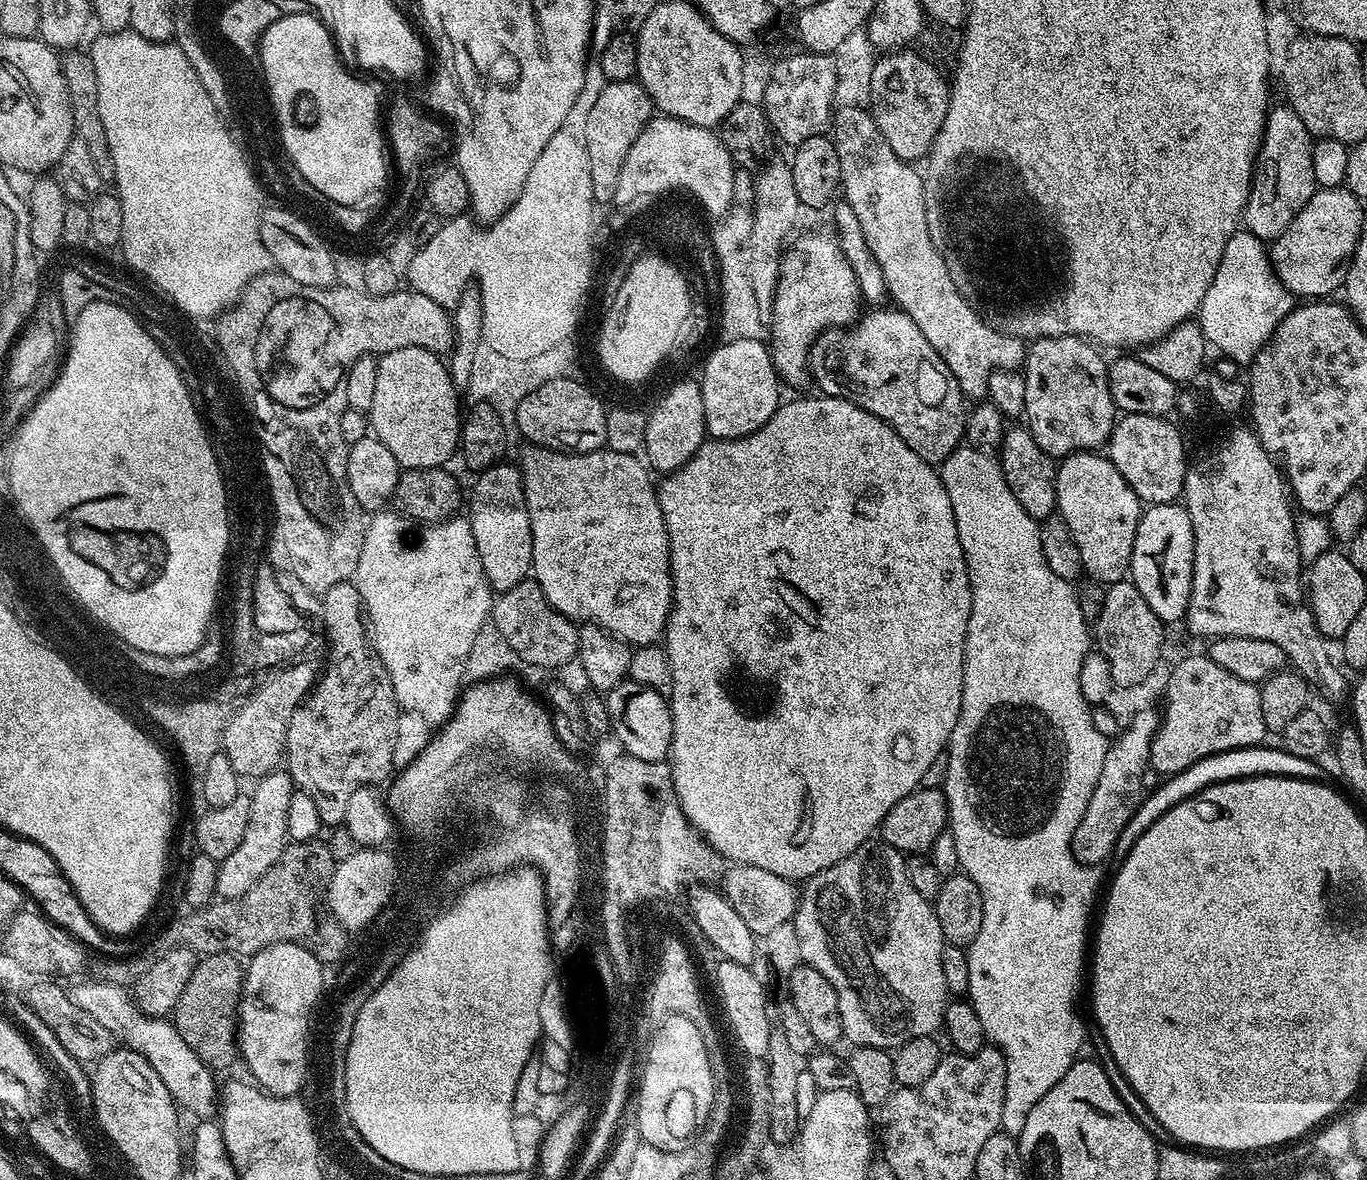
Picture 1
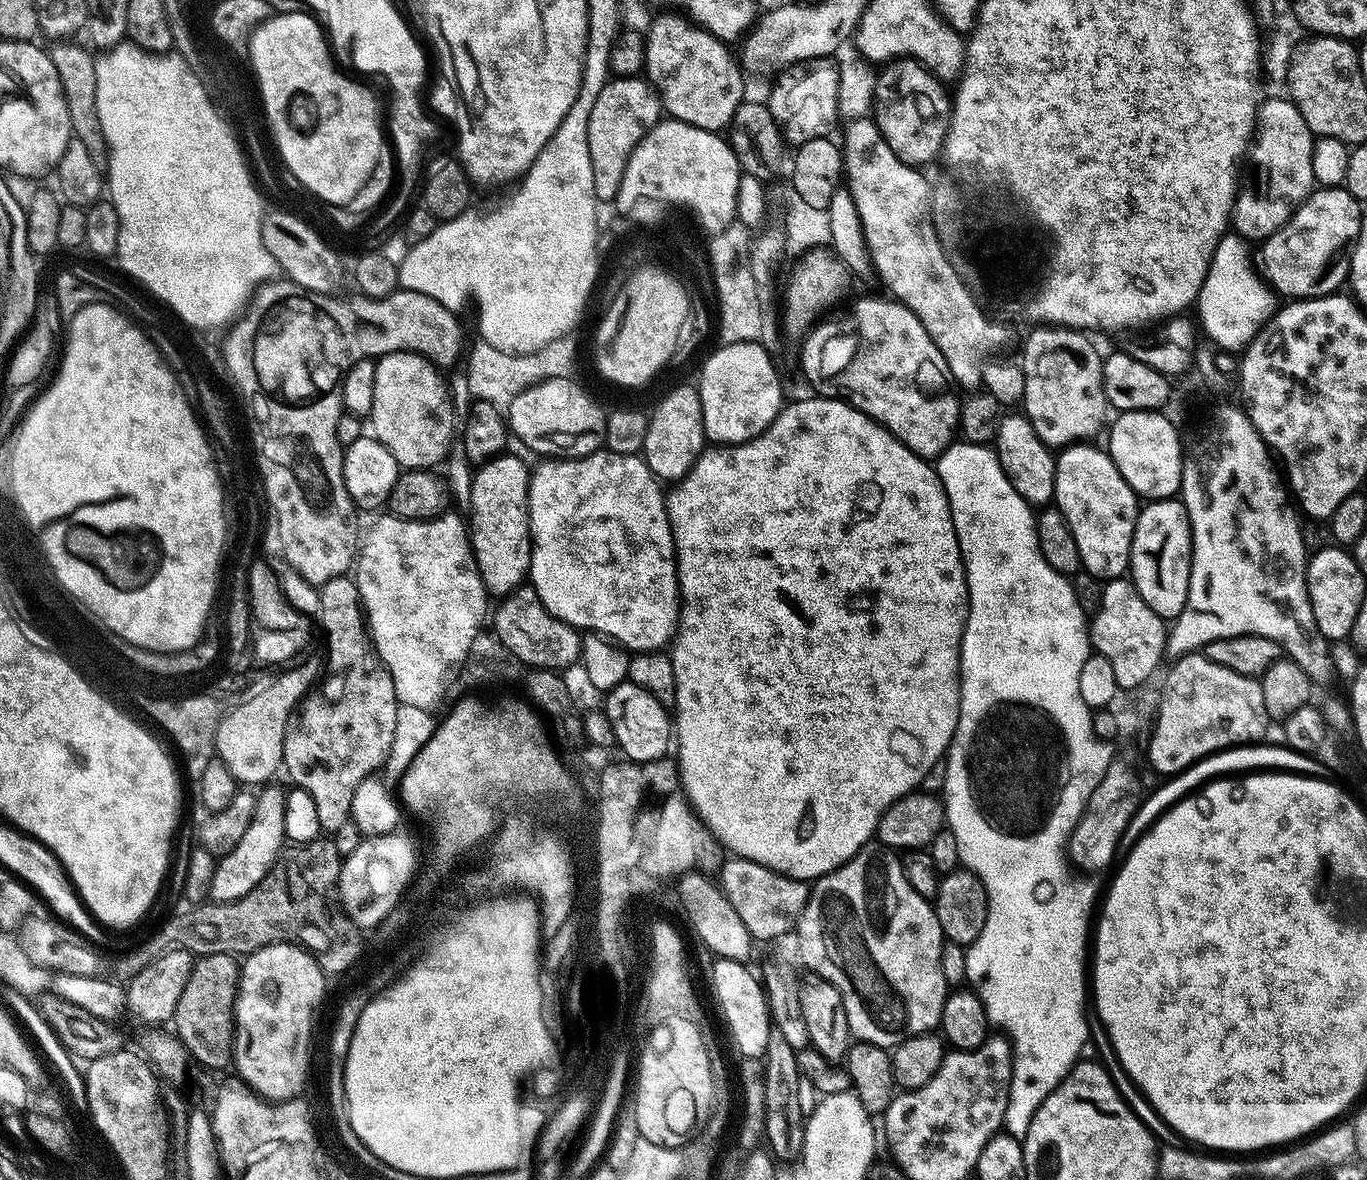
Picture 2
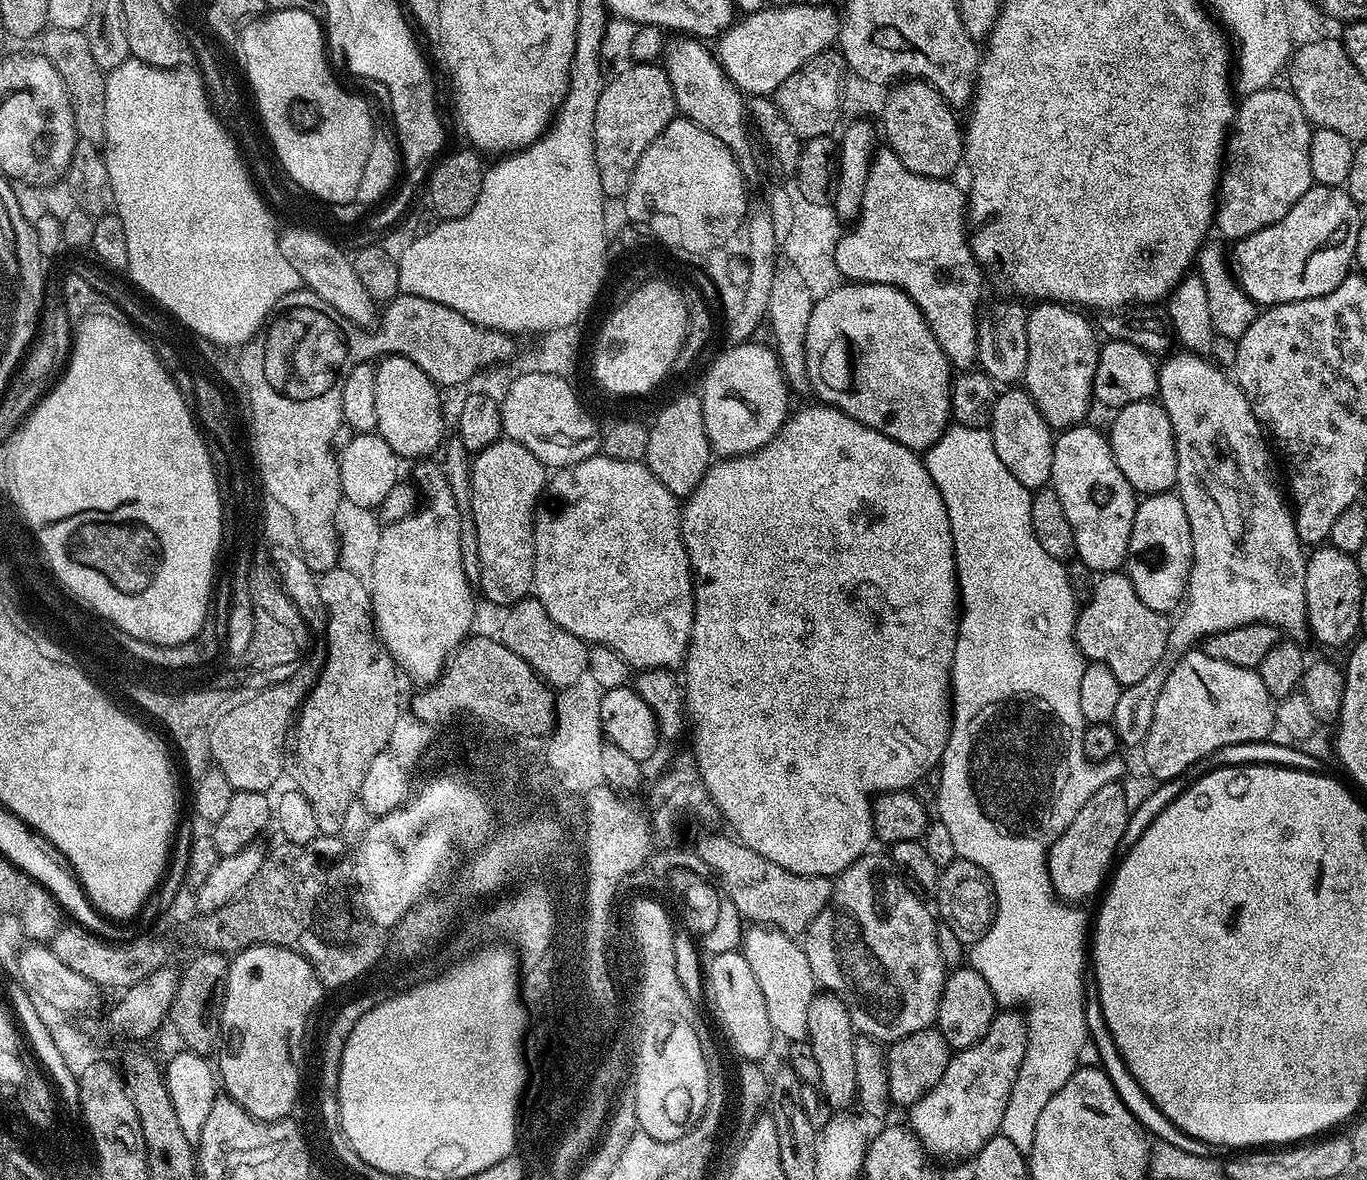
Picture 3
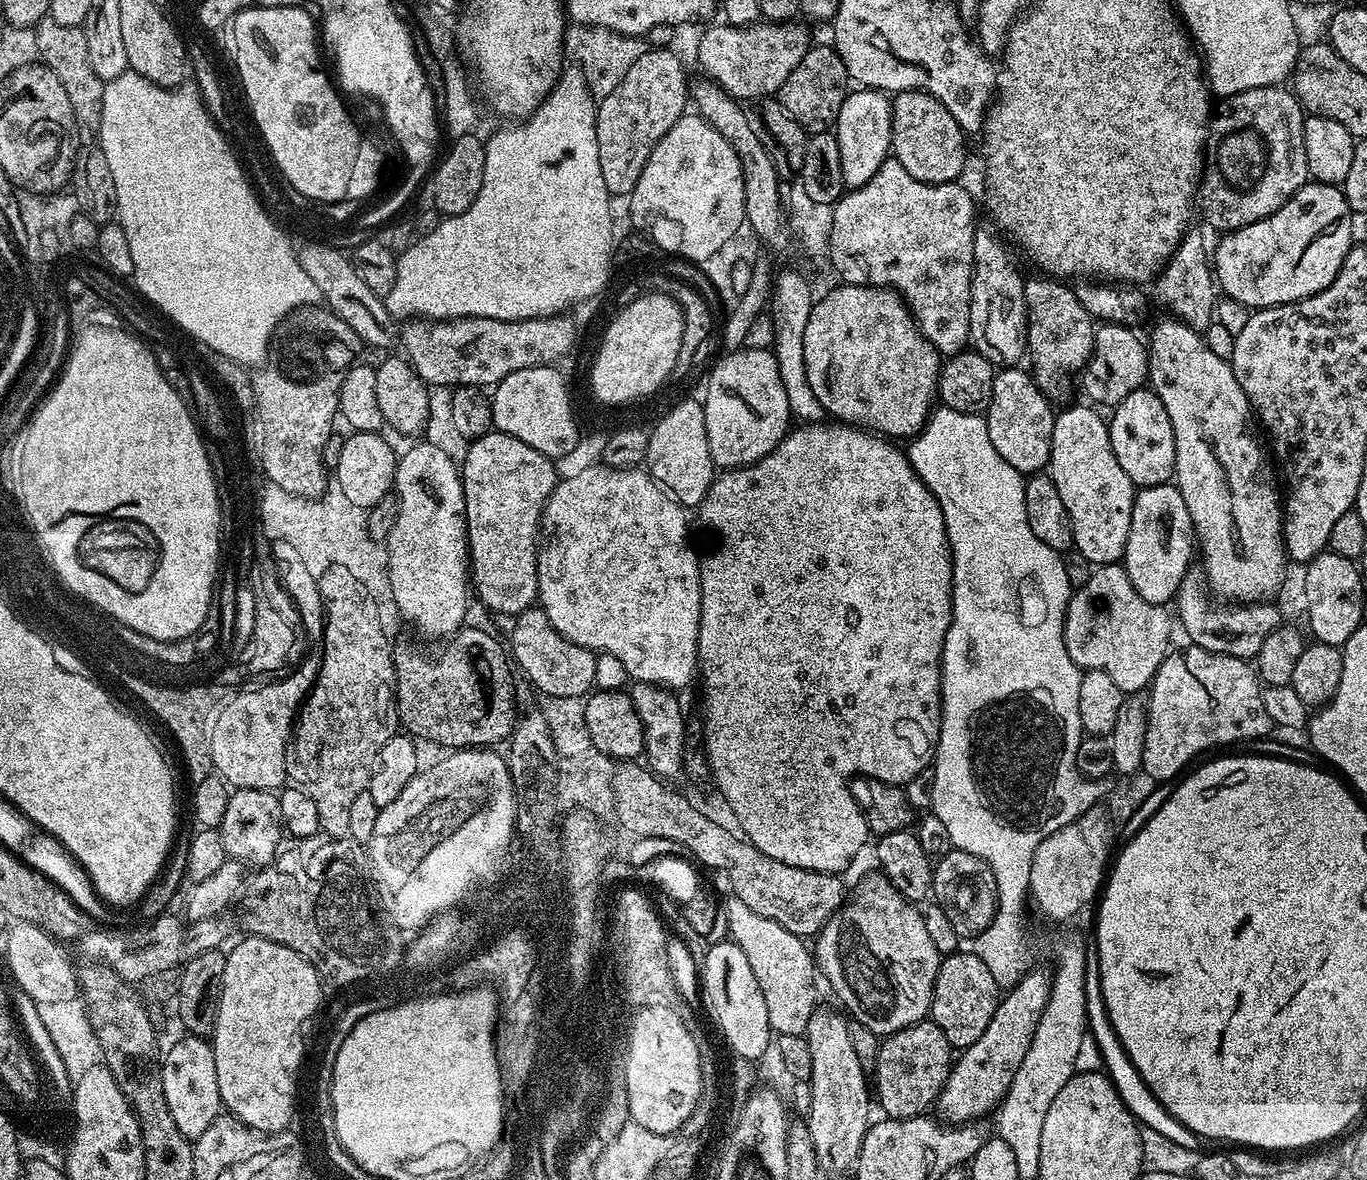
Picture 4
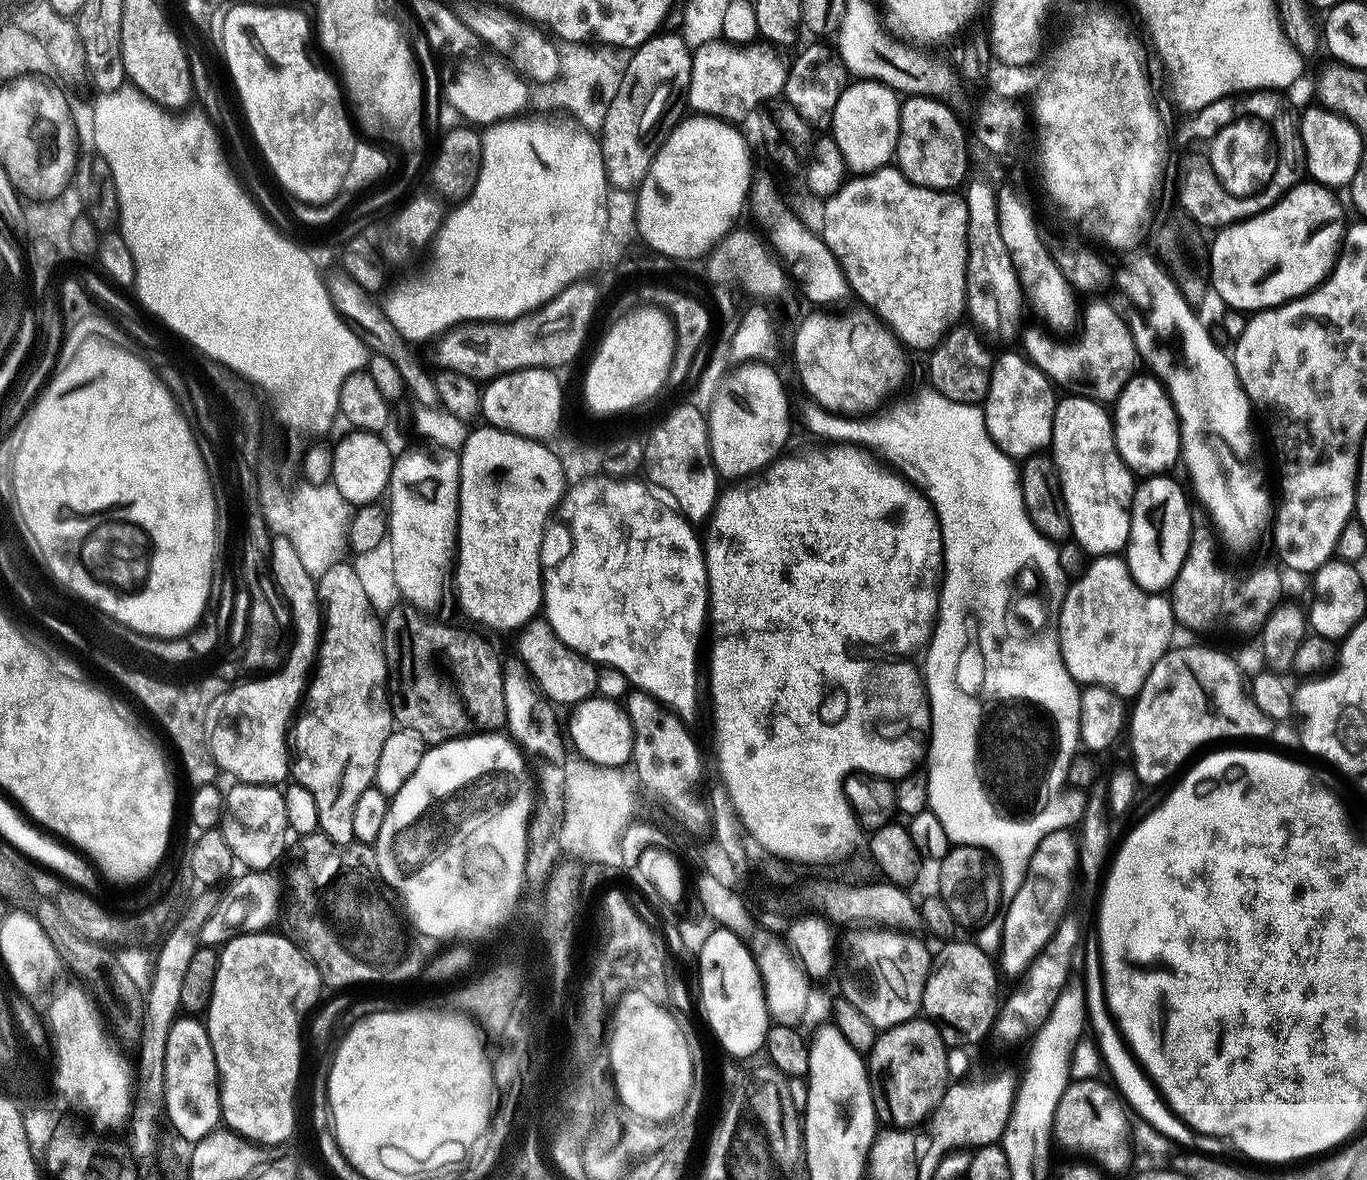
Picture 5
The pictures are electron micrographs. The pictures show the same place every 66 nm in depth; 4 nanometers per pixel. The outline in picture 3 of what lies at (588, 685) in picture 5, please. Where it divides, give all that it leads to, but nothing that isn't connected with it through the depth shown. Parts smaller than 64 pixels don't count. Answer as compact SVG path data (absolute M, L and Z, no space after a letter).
M535 598L520 600L516 604L511 605L507 609L508 612L504 616L504 621L500 624L500 639L510 650L514 650L514 654L518 654L518 658L524 660L525 665L532 667L537 675L544 680L544 683L556 690L574 689L576 683L583 672L588 671L588 653L589 645L583 640L579 640L574 634L570 634L562 626L558 626L554 622L554 618L550 618L550 614L546 614L546 606L542 606L542 602Z

